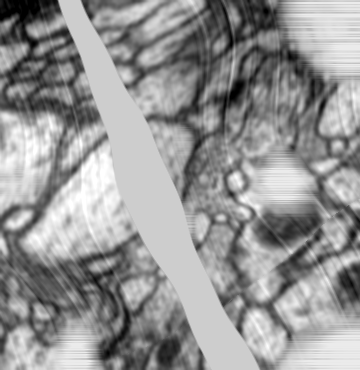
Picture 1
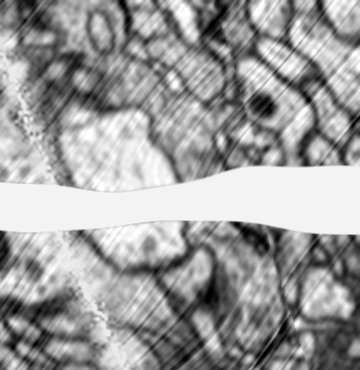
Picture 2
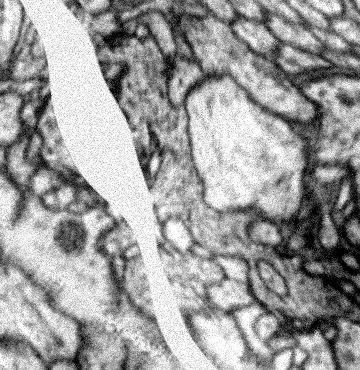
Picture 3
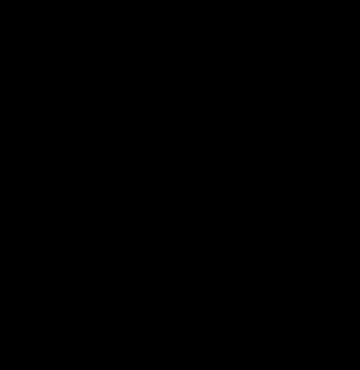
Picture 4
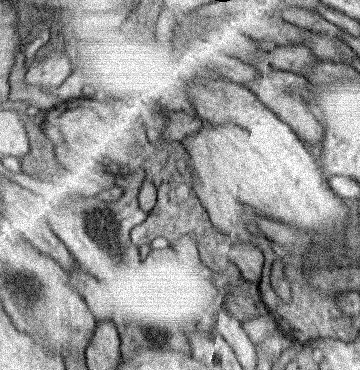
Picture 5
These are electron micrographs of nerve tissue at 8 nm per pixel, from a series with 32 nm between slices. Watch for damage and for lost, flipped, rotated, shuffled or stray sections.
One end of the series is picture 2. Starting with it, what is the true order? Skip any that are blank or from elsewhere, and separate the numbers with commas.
2, 3, 5, 1

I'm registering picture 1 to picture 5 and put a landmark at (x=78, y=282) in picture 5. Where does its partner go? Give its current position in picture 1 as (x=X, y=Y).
(x=296, y=273)

